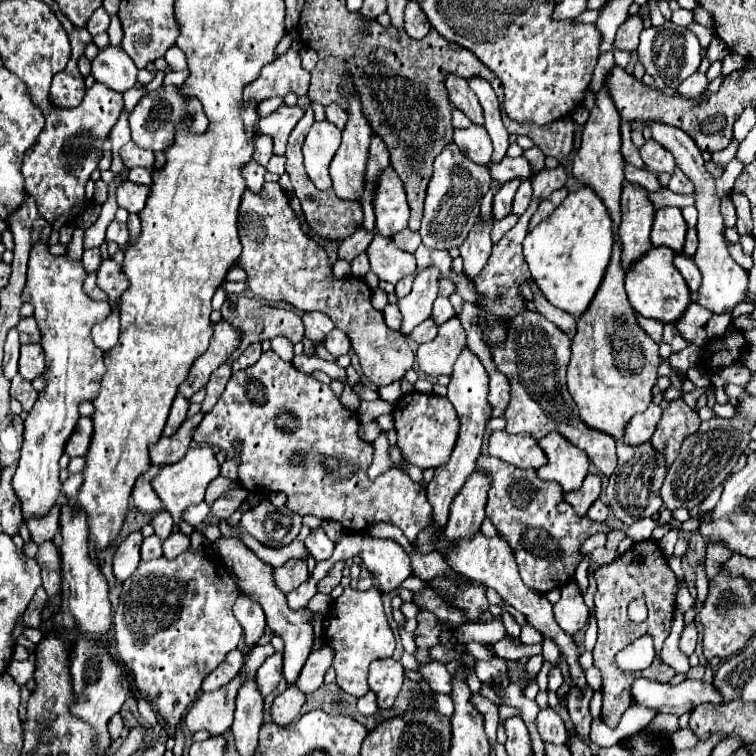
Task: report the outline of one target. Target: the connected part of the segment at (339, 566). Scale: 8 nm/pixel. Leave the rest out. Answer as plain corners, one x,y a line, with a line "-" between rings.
337,562
337,564
329,570
329,574
327,574
323,580
317,582
317,592
321,592
321,594
331,594
331,590
341,582
341,572
343,572
343,562

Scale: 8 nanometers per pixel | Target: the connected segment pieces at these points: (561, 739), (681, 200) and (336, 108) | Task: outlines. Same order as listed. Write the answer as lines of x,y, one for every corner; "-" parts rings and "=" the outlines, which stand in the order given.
551,708
539,712
537,716
537,730
541,734
541,740
547,744
565,744
567,742
567,730
559,714
=
665,190
665,192
655,192
651,194
651,202
655,204
655,208
661,208
661,206
679,206
679,208
685,208
685,206
691,206
693,204
693,194
673,194
671,190
=
327,104
325,106
325,116
327,116
329,122
337,124
339,128
343,128
345,122
347,122
347,112
339,104

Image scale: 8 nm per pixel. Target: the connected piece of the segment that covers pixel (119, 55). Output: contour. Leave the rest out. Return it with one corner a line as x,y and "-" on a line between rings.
103,48
91,64
93,78
111,90
125,92
137,84
137,66
121,48

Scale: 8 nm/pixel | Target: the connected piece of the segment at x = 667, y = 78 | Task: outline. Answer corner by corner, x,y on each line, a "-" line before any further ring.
645,28
641,32
641,44
637,48
639,62
645,66
645,72
655,78
655,88
661,92
675,92
677,86
691,74
697,72
699,62
703,58
697,36
679,36
675,32
667,32
665,28

